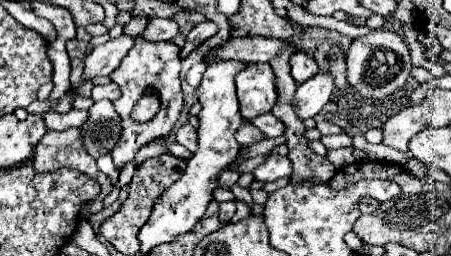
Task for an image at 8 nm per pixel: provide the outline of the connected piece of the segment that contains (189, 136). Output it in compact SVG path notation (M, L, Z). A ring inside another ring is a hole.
M187 123L185 126L181 126L175 134L175 140L179 144L183 144L189 152L195 154L195 150L197 150L197 130L191 124Z

